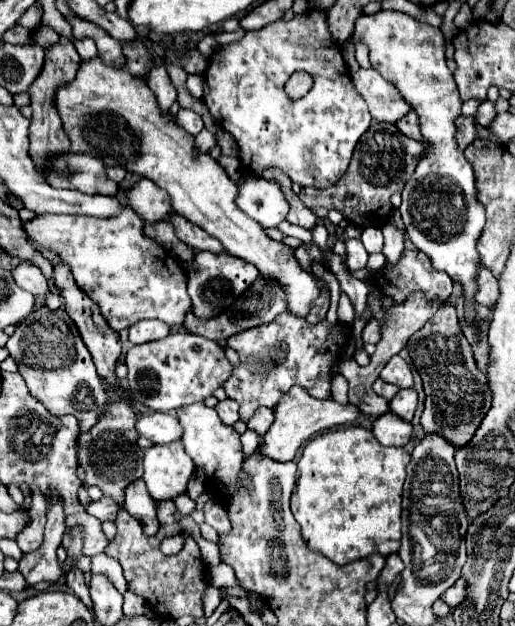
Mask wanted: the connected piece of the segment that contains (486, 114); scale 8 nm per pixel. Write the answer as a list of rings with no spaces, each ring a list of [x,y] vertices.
[[[483,101],[481,105],[479,105],[479,109],[477,109],[477,123],[479,125],[483,125],[483,127],[489,127],[491,125],[491,119],[495,119],[495,103],[491,103],[491,101]]]

